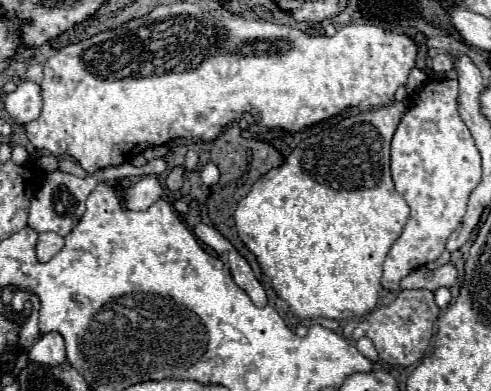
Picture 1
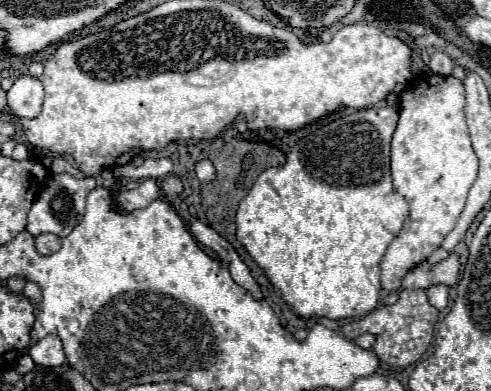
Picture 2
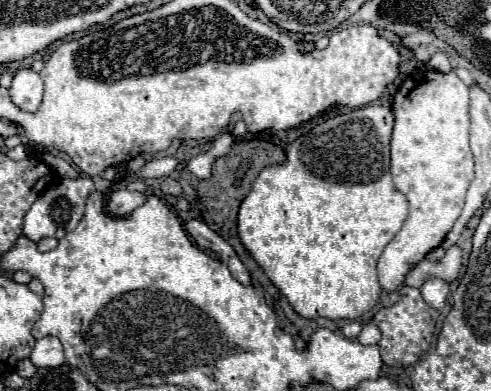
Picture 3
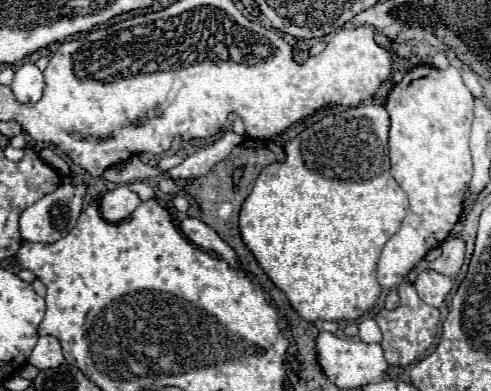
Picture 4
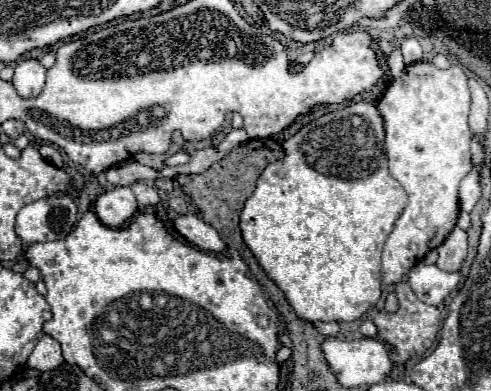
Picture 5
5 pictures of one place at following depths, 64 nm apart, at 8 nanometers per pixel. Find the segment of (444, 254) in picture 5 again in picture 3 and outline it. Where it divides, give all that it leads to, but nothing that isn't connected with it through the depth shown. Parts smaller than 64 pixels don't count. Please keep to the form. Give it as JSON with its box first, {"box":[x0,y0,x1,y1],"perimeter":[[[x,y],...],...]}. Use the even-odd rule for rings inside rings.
{"box":[404,246,462,288],"perimeter":[[[452,246],[446,250],[446,256],[438,262],[430,262],[430,260],[422,260],[420,264],[416,264],[408,274],[404,284],[412,286],[412,288],[420,288],[424,284],[426,278],[440,278],[446,280],[448,284],[452,284],[462,268],[462,250],[458,246]]]}

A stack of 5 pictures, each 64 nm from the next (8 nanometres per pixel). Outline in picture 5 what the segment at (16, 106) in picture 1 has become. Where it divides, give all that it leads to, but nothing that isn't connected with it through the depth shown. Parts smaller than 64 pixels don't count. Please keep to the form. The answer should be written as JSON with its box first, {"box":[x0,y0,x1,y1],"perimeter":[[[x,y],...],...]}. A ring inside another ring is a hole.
{"box":[12,60,46,98],"perimeter":[[[22,60],[14,68],[12,84],[22,98],[34,98],[44,88],[46,68],[38,60]]]}

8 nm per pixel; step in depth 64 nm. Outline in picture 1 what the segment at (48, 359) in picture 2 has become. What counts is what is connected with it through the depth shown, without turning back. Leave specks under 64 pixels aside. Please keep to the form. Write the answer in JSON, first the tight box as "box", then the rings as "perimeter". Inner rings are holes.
{"box":[28,332,66,366],"perimeter":[[[48,332],[36,340],[36,344],[28,352],[32,362],[48,364],[48,366],[58,366],[66,360],[66,350],[64,350],[64,338],[58,332]]]}

